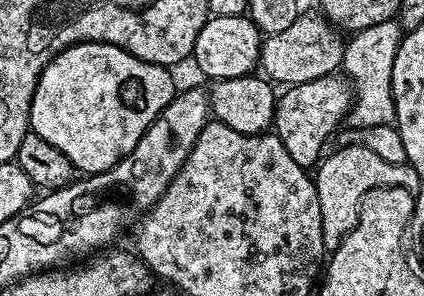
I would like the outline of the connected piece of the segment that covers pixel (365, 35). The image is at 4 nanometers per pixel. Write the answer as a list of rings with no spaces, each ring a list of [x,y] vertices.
[[[396,19],[373,24],[356,31],[346,41],[342,69],[352,86],[354,100],[345,117],[355,130],[390,127],[395,122],[395,103],[392,98],[393,61],[396,58],[403,31]]]

